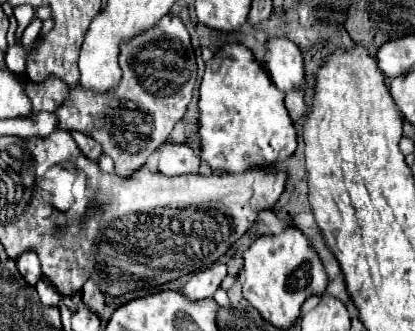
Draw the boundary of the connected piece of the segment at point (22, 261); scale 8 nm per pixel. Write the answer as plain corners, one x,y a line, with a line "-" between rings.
31,249
29,251
23,251
17,259
17,269
23,273
25,281
29,281
31,285
35,285
39,279
41,279
41,267
39,267
39,257
37,253
33,253

